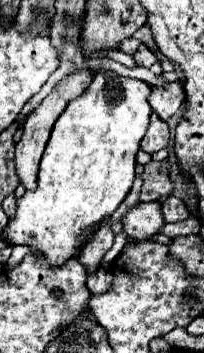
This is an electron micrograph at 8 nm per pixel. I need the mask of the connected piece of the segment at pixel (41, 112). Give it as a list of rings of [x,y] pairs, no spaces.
[[[82,68],[78,72],[72,72],[70,76],[66,76],[64,80],[60,80],[56,84],[56,88],[36,106],[36,110],[26,118],[22,130],[22,138],[20,142],[16,144],[16,170],[18,170],[18,176],[20,176],[20,182],[24,184],[26,190],[34,190],[36,188],[36,176],[38,176],[38,164],[40,164],[40,158],[42,158],[42,152],[46,148],[46,142],[50,138],[50,132],[52,132],[52,126],[54,122],[58,120],[58,116],[64,112],[64,108],[68,106],[70,100],[78,98],[86,88],[88,84],[92,82],[92,76],[96,74],[96,70],[90,70],[90,68]]]

